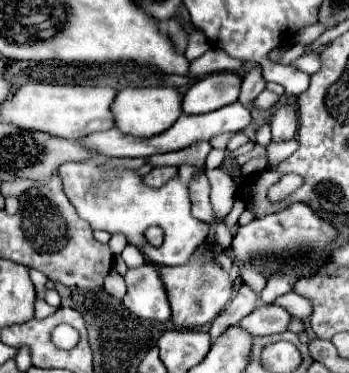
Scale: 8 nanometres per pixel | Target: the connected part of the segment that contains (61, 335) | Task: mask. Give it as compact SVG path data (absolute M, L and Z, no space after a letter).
M60 324L60 326L56 326L54 332L52 332L52 342L54 342L58 348L64 348L64 350L74 348L74 346L78 344L78 340L80 340L78 332L76 332L72 326L68 326L68 324Z

